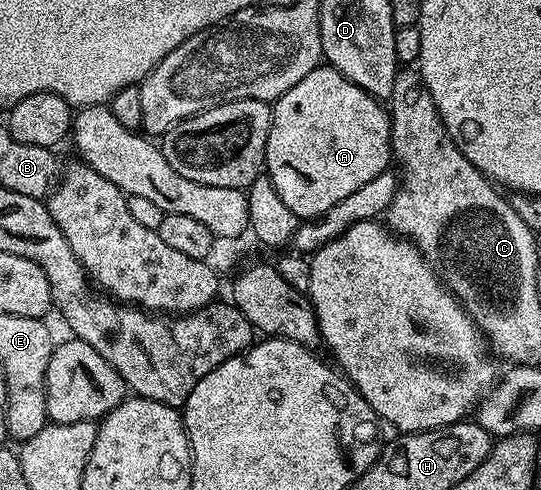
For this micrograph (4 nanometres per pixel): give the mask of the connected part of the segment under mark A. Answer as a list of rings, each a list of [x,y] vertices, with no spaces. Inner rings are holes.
[[[318,66],[300,82],[295,82],[272,105],[273,121],[265,147],[265,167],[270,182],[279,190],[291,211],[299,218],[312,218],[331,210],[347,194],[355,194],[359,186],[371,182],[375,174],[383,174],[390,167],[393,156],[389,114],[386,105],[367,90],[351,82],[339,70]]]

